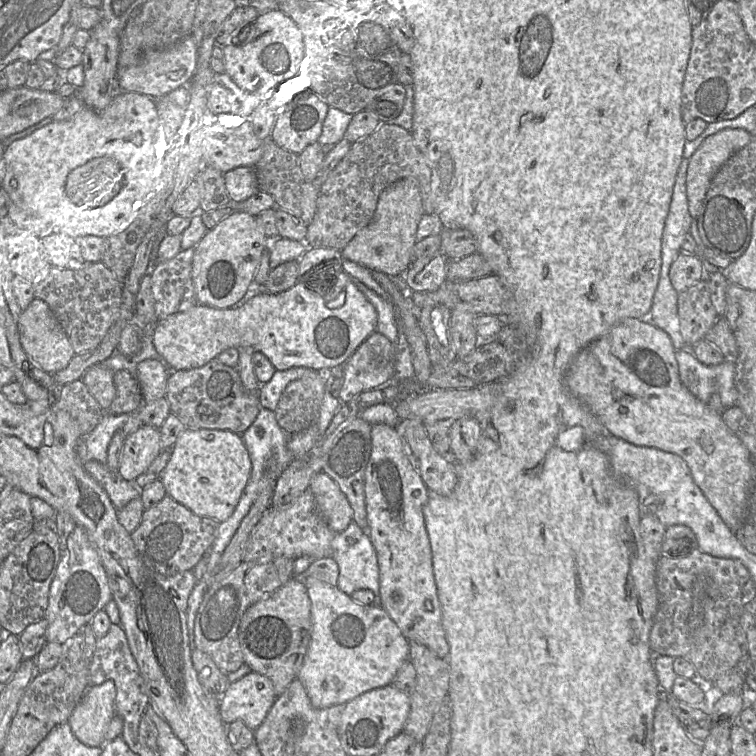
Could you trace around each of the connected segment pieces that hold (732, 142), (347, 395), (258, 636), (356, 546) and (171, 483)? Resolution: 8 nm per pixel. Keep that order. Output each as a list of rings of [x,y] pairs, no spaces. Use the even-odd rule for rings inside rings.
[[[726,128],[708,136],[689,158],[685,193],[692,218],[697,218],[701,202],[716,171],[732,154],[747,146],[751,139],[752,136],[744,129]]]
[[[372,332],[342,365],[343,381],[337,398],[342,404],[360,393],[384,386],[392,380],[395,345],[384,335]]]
[[[293,577],[270,596],[250,606],[244,613],[239,626],[244,664],[252,671],[267,677],[278,697],[297,678],[310,644],[311,633],[311,602],[303,581]]]
[[[349,521],[345,529],[335,532],[331,542],[331,557],[338,566],[338,578],[335,587],[350,596],[358,589],[368,589],[374,594],[374,603],[379,603],[379,567],[375,549],[366,531],[354,521]]]
[[[222,427],[185,428],[170,450],[170,458],[159,474],[166,496],[198,516],[218,522],[226,520],[233,513],[251,473],[251,461],[241,436]]]

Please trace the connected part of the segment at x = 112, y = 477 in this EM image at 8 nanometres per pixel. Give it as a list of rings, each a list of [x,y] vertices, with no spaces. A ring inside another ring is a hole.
[[[93,459],[82,461],[82,464],[85,471],[105,490],[109,500],[117,510],[140,497],[140,488],[133,482],[124,480],[117,471],[108,469],[105,464]]]

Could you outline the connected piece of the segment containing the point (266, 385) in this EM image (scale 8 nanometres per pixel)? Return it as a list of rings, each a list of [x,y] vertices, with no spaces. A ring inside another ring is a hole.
[[[293,367],[289,368],[287,370],[275,370],[270,377],[269,380],[263,382],[263,383],[258,383],[258,388],[257,388],[257,404],[259,406],[262,406],[266,409],[269,409],[273,411],[276,407],[278,398],[284,389],[284,387],[291,381],[299,379],[303,377],[305,374],[312,373],[313,371],[318,371],[318,370],[313,370],[307,367]]]

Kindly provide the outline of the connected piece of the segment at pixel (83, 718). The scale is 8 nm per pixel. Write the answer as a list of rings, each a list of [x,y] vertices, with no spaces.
[[[112,681],[88,687],[68,718],[74,736],[84,745],[102,747],[105,730],[115,714],[116,690]]]

